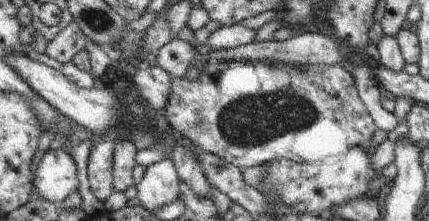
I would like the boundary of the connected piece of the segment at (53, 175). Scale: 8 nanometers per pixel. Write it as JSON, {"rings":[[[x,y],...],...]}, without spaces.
{"rings":[[[63,147],[45,153],[35,173],[35,189],[43,199],[55,205],[65,201],[73,191],[79,189],[75,157]]]}

